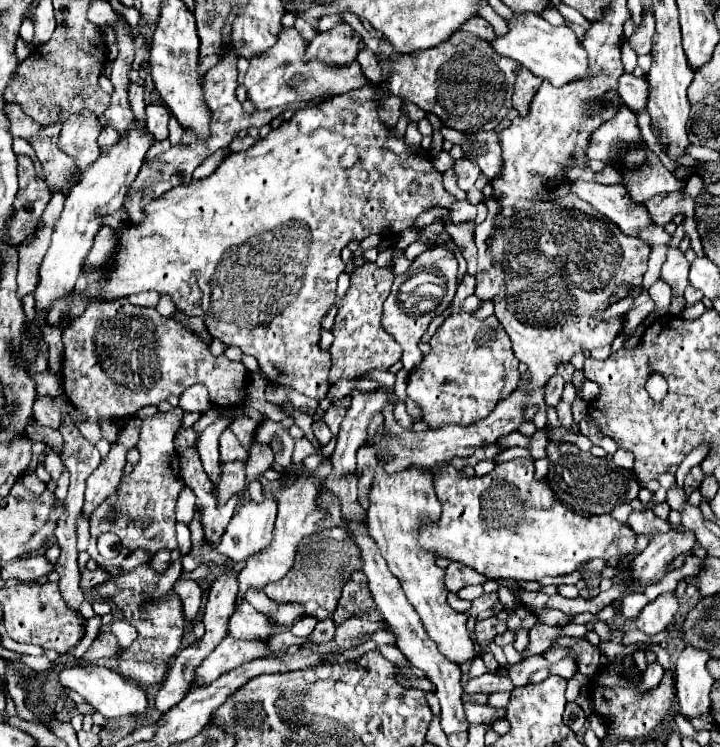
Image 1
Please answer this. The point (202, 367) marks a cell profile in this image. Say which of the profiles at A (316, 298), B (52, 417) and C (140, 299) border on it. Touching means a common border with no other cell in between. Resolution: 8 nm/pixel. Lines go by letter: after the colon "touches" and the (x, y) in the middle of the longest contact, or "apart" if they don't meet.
A: touches (96, 297)
B: touches (69, 401)
C: touches (138, 305)

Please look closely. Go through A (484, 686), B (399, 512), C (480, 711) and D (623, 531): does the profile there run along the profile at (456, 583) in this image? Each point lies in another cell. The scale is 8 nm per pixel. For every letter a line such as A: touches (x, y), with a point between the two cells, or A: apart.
A: apart
B: touches (445, 582)
C: apart
D: touches (471, 567)

